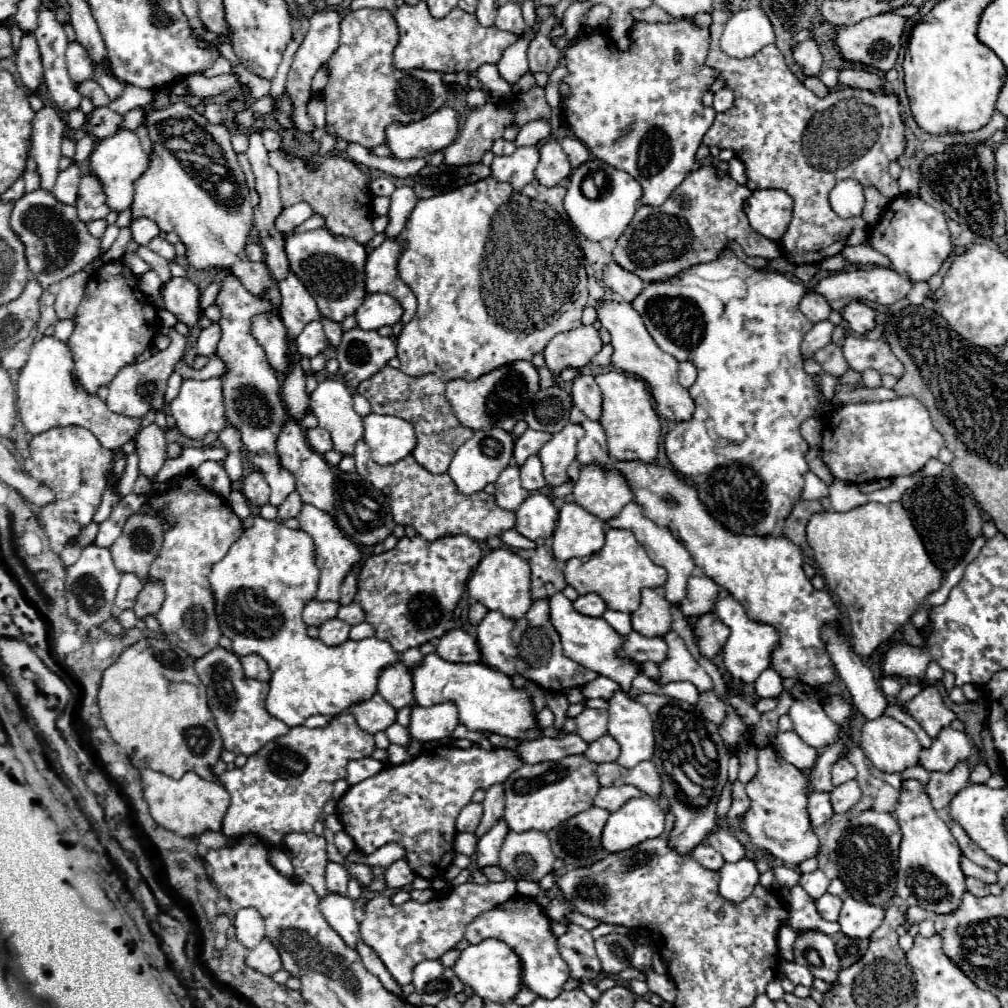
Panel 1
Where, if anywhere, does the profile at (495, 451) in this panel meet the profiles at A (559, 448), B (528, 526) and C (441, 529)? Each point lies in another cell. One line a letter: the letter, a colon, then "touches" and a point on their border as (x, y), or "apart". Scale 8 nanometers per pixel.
A: apart
B: apart
C: touches (456, 487)

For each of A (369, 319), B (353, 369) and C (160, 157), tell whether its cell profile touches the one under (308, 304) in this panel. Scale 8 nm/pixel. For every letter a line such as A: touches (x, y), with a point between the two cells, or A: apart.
A: apart
B: apart
C: touches (280, 298)

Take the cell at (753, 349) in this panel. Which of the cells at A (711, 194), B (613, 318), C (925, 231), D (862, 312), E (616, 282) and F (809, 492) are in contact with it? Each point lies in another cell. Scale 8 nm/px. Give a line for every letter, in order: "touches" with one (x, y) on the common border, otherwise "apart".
A: touches (687, 268)
B: touches (651, 335)
C: touches (901, 275)
D: touches (849, 302)
E: touches (638, 294)
F: touches (803, 484)

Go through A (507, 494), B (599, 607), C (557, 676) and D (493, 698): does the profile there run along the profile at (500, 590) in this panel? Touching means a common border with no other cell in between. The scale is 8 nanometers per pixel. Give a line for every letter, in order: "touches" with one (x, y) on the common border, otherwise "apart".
A: apart
B: apart
C: touches (510, 617)
D: apart

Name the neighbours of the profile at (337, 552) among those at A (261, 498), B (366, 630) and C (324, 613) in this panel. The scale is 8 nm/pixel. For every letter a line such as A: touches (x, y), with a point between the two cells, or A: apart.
A: apart
B: apart
C: touches (326, 600)

